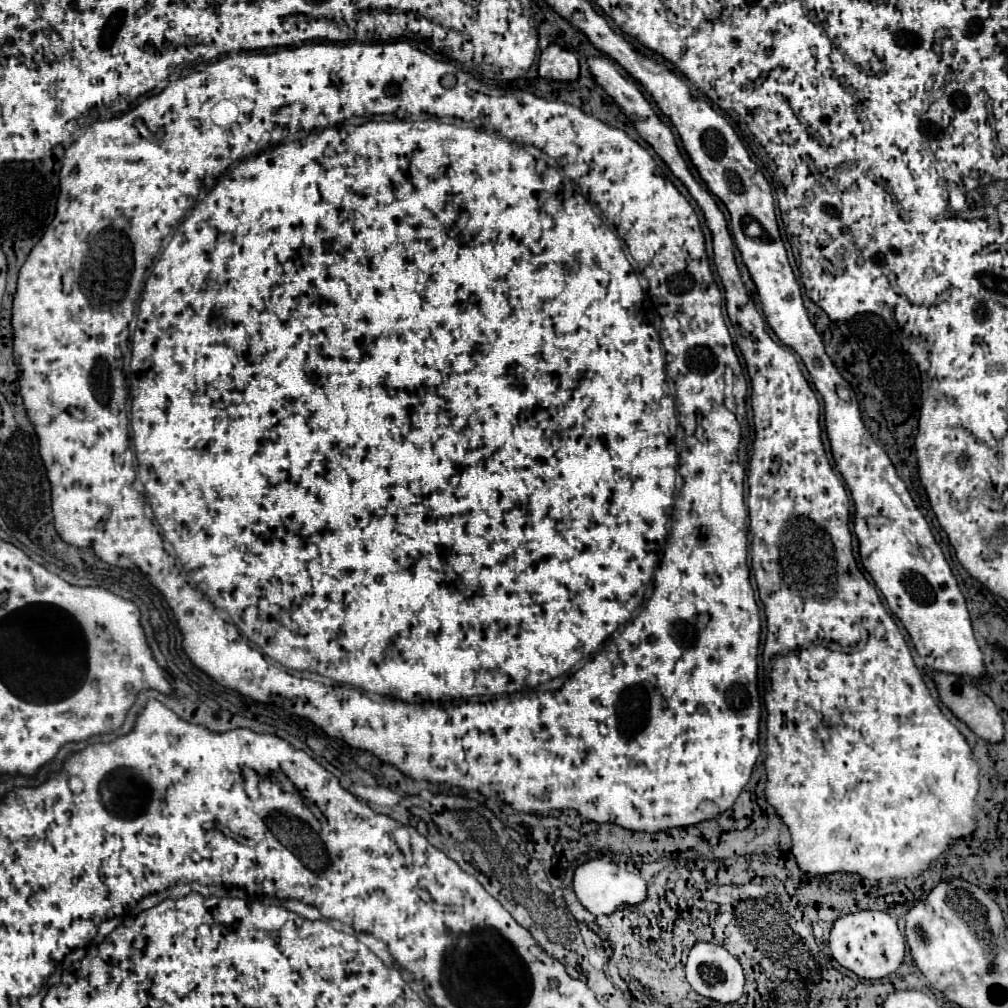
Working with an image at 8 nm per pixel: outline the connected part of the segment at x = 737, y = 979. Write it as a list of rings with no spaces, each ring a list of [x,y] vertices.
[[[697,943],[687,957],[687,965],[685,965],[685,973],[687,973],[687,981],[691,983],[691,987],[703,995],[709,997],[717,1003],[733,1003],[743,995],[743,985],[745,985],[745,977],[743,977],[743,969],[739,965],[739,961],[721,945],[713,945],[713,943]]]

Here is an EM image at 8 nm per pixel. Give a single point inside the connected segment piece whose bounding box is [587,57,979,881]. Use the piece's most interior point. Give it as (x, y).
(870, 778)

